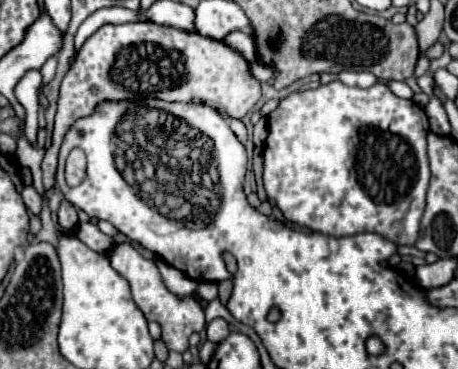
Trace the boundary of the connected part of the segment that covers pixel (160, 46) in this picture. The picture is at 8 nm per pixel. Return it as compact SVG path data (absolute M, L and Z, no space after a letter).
M129 22L129 24L117 24L117 26L105 24L85 40L69 72L63 78L59 108L55 116L53 146L47 148L41 164L43 188L49 190L55 184L59 142L63 140L63 134L69 130L71 122L91 114L101 100L141 100L141 98L159 98L167 102L203 102L229 118L243 118L261 98L261 84L251 74L249 62L235 48L227 46L221 40L205 38L197 32L183 32L177 28L159 26L155 22Z

